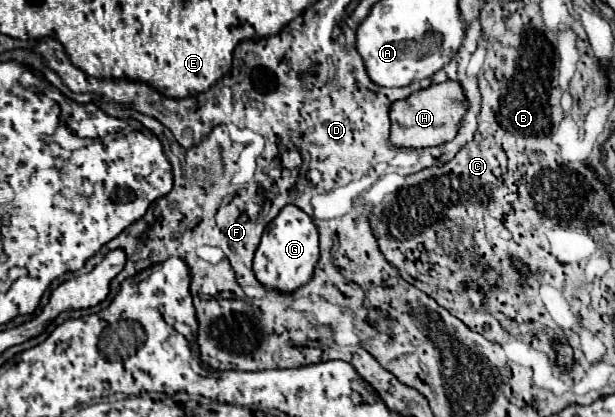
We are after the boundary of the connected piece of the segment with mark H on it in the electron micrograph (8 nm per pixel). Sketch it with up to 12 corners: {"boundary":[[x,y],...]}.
{"boundary":[[459,82],[389,108],[393,148],[449,142],[467,110]]}

